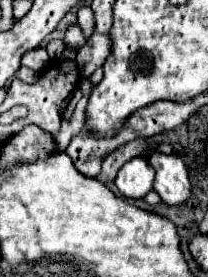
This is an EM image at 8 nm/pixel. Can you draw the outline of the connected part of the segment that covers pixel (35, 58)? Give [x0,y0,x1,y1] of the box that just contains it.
[23,47,49,69]

